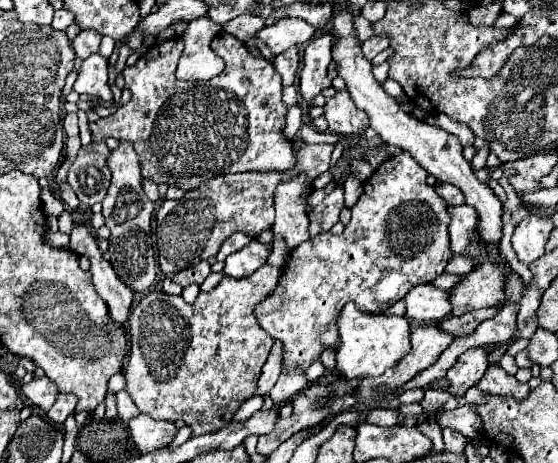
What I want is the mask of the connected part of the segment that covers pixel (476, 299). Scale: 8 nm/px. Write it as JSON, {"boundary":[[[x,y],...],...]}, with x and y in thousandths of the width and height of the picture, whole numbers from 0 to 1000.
{"boundary":[[[864,570],[846,579],[839,592],[828,596],[828,609],[806,626],[806,657],[810,678],[828,683],[842,670],[878,665],[892,652],[907,652],[903,639],[903,600],[907,579],[892,570]]]}

